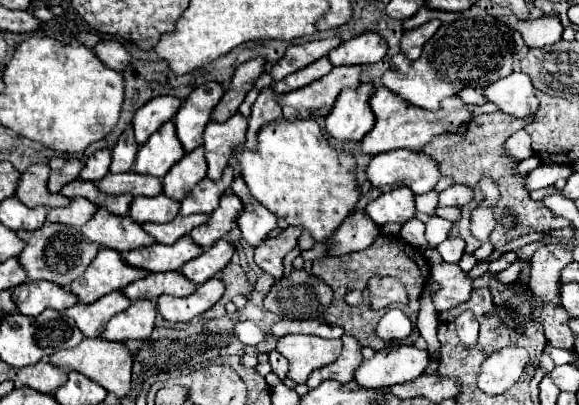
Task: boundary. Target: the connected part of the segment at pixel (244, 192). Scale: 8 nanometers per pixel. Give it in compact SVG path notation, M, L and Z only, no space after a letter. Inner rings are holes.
M236 177L234 179L234 183L232 183L232 187L230 187L232 191L234 191L234 195L238 195L246 205L248 203L256 203L256 199L250 195L250 191L246 189L246 185L244 185L244 181L242 181L242 177Z

